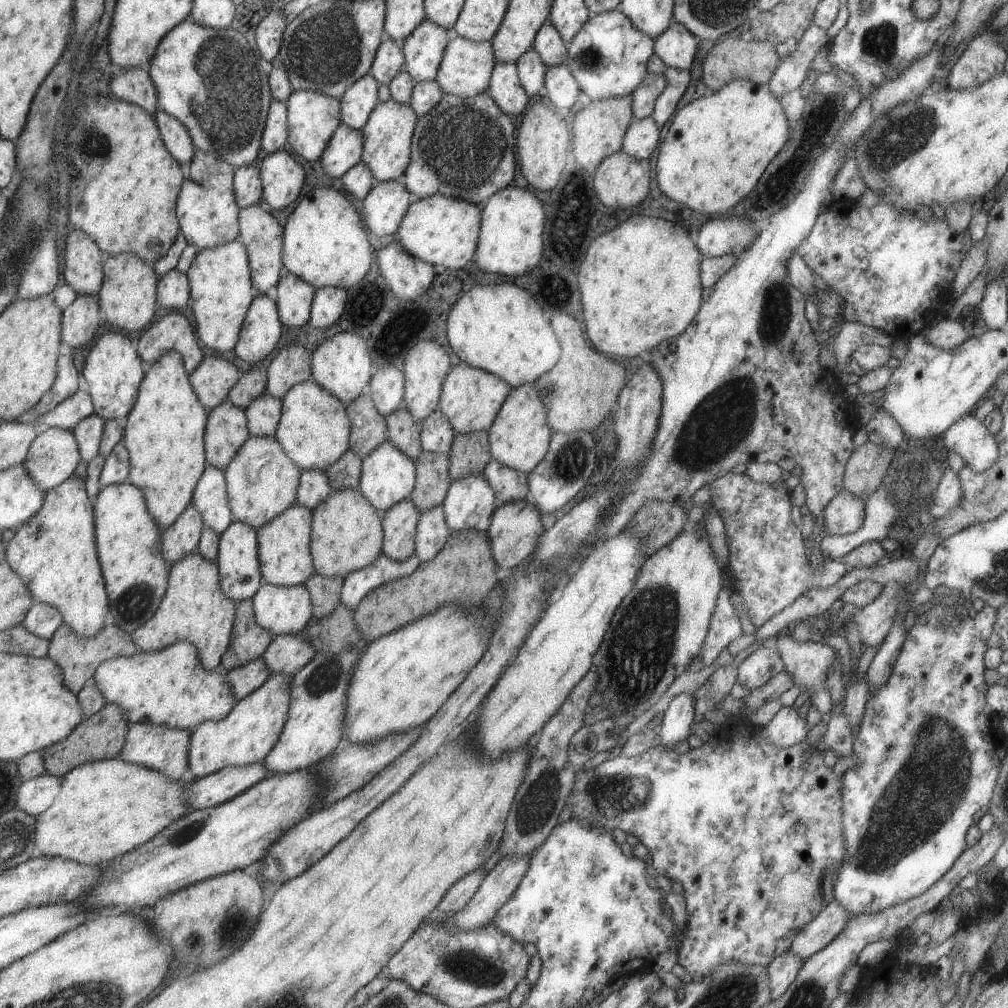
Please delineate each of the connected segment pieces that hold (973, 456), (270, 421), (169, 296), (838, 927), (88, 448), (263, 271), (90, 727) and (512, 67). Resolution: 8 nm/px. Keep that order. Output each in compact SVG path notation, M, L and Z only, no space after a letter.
M974 412L955 420L943 432L938 443L960 454L976 472L992 466L999 455L996 436L988 431Z
M262 393L246 408L248 428L254 436L275 436L282 414L283 399Z
M173 268L164 276L159 277L157 284L157 302L159 306L174 308L175 311L184 308L190 300L191 292L187 273Z
M832 900L823 910L797 934L790 950L805 961L819 950L826 948L851 920L844 906Z
M95 412L83 418L73 428L74 436L78 443L80 460L90 463L92 458L99 454L100 443L105 431L106 421Z
M260 205L247 206L239 210L239 236L248 251L249 265L251 270L251 279L256 290L266 294L269 288L276 286L281 279L280 270L283 266L283 227L271 212L266 212Z
M107 703L94 716L80 722L67 738L42 750L45 773L64 777L68 772L82 764L118 757L124 747L129 724L122 714L122 708L118 708L118 704Z
M498 61L494 65L487 91L508 114L522 114L531 104L530 96L520 82L516 63L512 61Z

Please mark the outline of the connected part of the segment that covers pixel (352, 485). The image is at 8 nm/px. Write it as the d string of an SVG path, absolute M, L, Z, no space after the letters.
M344 452L332 466L324 471L334 492L348 488L358 490L361 482L362 460L356 452Z

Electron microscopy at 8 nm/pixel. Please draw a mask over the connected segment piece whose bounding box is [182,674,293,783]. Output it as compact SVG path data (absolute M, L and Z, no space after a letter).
M271 674L258 690L238 701L224 720L206 720L196 727L188 746L188 771L182 780L190 783L194 779L220 772L222 768L242 768L264 761L280 739L284 724L288 721L292 678Z

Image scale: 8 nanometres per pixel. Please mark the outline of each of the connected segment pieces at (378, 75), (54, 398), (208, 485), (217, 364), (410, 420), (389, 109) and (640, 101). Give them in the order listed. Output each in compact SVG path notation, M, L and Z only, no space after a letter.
M385 34L377 48L370 73L374 75L380 85L388 86L392 78L404 70L404 66L405 56L401 42L395 41Z
M63 351L57 363L57 373L52 388L47 390L38 404L34 406L40 414L50 412L58 403L66 400L66 397L72 396L78 390L80 372L76 369L70 353Z
M207 466L194 490L192 504L200 512L204 527L214 530L218 535L228 530L233 524L233 516L224 470Z
M206 356L189 374L189 379L200 402L210 411L229 398L229 390L241 375L226 356Z
M402 406L385 416L388 439L410 459L418 459L423 452L421 443L422 424Z
M394 99L379 101L370 113L360 130L364 143L361 160L370 167L376 182L403 178L411 161L412 141L419 117L409 104Z
M648 74L632 91L633 115L636 119L650 117L653 113L656 99L666 90L667 78L662 74Z

